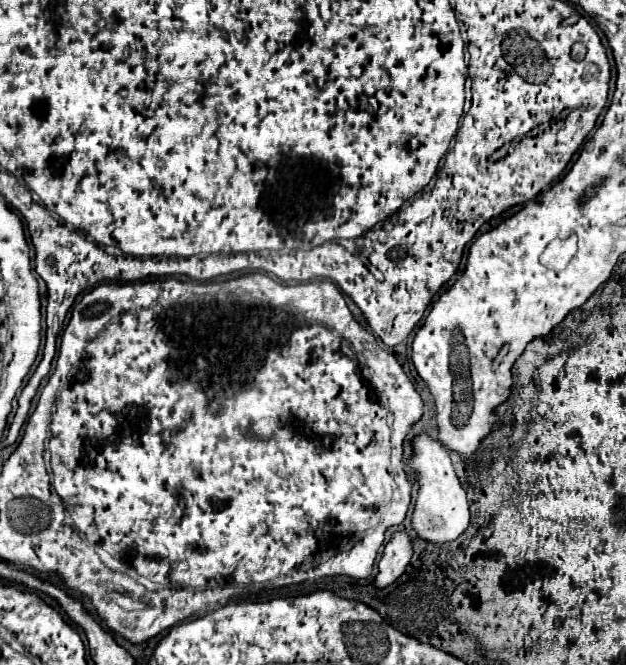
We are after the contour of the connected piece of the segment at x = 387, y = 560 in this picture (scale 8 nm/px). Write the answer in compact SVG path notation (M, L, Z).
M407 531L393 533L379 561L379 573L375 577L375 585L383 589L393 581L397 581L397 577L401 577L405 567L409 565L411 557L413 557L413 541L407 535Z

